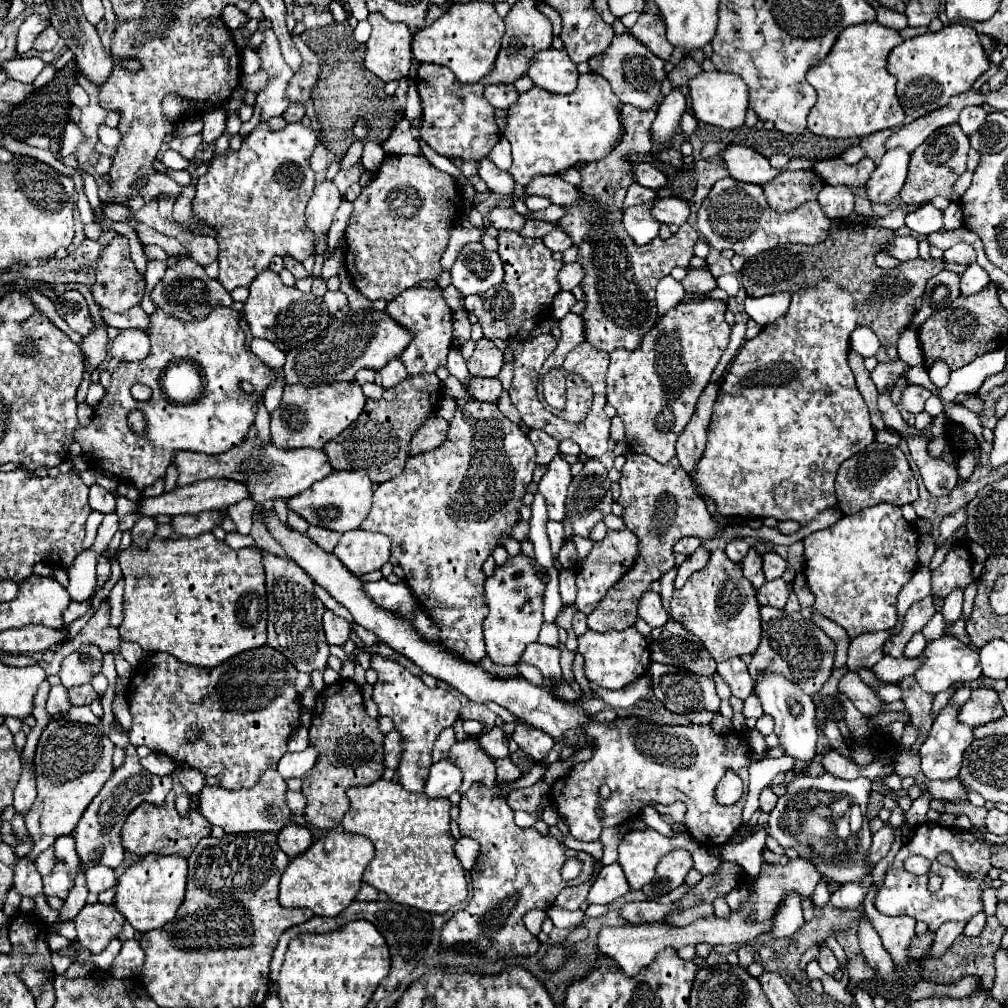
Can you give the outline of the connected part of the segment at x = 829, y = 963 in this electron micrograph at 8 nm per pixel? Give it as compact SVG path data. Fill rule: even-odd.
M821 945L821 953L819 953L817 961L819 961L821 969L823 969L827 975L833 975L833 973L839 969L839 963L837 963L837 959L835 959L833 951L831 951L827 945Z

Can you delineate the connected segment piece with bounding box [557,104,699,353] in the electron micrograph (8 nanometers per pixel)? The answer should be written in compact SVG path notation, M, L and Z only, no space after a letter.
M629 104L623 105L621 141L605 159L601 159L599 163L587 163L587 167L581 169L583 183L579 191L587 195L585 203L581 203L579 207L567 207L567 215L557 221L557 225L581 249L579 263L585 267L585 279L581 285L587 299L587 307L581 313L585 321L585 337L593 347L605 353L611 353L615 349L635 351L635 347L639 347L643 335L647 335L647 331L657 321L657 281L669 275L673 267L687 267L693 259L693 247L699 241L699 233L689 223L685 223L667 241L655 239L651 247L639 247L621 227L621 205L631 183L631 179L627 177L627 155L651 151L649 130L658 107L659 104L655 104L650 110L643 111Z

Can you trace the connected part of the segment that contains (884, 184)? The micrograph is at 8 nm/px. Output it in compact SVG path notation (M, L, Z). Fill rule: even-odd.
M899 147L887 151L865 185L869 201L883 203L883 205L889 205L891 201L895 201L905 185L907 165L909 165L907 151Z

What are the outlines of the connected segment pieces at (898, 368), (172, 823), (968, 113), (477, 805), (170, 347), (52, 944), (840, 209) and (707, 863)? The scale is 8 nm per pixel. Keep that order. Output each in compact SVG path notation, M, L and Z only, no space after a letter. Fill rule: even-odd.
M895 361L895 363L879 363L875 367L875 371L871 373L871 379L873 383L877 385L877 391L879 393L885 393L887 389L891 389L895 385L895 381L903 375L903 371L907 369L909 365L903 363L903 361Z
M171 793L167 797L167 801L163 805L151 805L151 803L141 803L125 821L123 831L121 831L121 839L123 839L123 847L129 853L135 855L149 855L149 853L159 853L159 855L181 855L181 857L189 857L193 847L209 835L211 825L207 823L207 819L203 819L197 813L197 797L191 799L191 815L187 819L181 819L175 811L175 795Z
M965 107L959 115L959 125L961 125L963 133L969 137L981 127L985 117L987 117L987 113L983 107Z
M495 785L491 789L485 787L471 787L461 795L459 803L459 816L456 820L461 835L471 837L479 841L481 853L477 857L475 867L471 869L471 885L473 885L473 899L469 905L461 911L457 911L443 927L441 931L441 943L443 945L459 945L467 951L479 951L485 953L487 957L509 957L509 955L533 955L539 949L539 939L533 937L525 925L523 925L523 915L531 909L547 909L553 905L555 897L563 887L569 885L581 885L589 879L593 871L593 857L585 851L573 851L567 849L563 843L559 843L553 835L541 835L537 829L519 829L513 825L513 811L507 807L505 797L501 795L503 785ZM567 857L579 857L583 861L581 875L575 881L563 881L561 879L561 867Z
M159 307L149 315L147 335L151 339L151 353L141 361L123 361L111 373L111 385L99 405L95 405L91 423L87 427L77 427L75 431L75 441L81 443L83 453L95 467L113 473L119 481L131 481L137 489L145 489L155 483L155 479L165 477L175 451L183 449L219 455L245 439L255 423L257 403L277 375L245 345L245 333L237 323L237 315L239 313L231 307L215 307L199 321L175 319ZM177 361L195 363L203 375L201 397L187 405L171 403L161 389L161 373ZM135 383L151 387L153 393L149 401L137 401L131 397L131 387ZM243 383L251 383L255 391L245 393L241 387ZM131 409L141 409L145 413L149 421L145 437L137 437L127 427L127 413Z
M52 932L48 936L48 945L52 952L58 952L61 949L70 946L71 944L72 941L68 940L67 938L58 933Z
M825 185L823 191L819 193L817 201L829 219L833 219L833 217L845 219L853 213L853 193L845 185L837 185L837 187Z
M643 829L643 831L629 831L621 845L619 845L619 865L629 881L629 887L631 889L641 889L643 885L647 885L651 879L653 879L653 873L655 873L655 867L659 863L659 859L663 855L667 855L669 851L673 849L687 849L691 855L693 855L693 861L695 861L695 869L701 871L703 875L715 871L719 867L719 857L713 857L707 853L707 849L697 843L689 833L681 833L679 837L663 837L661 833L653 831L653 829Z

